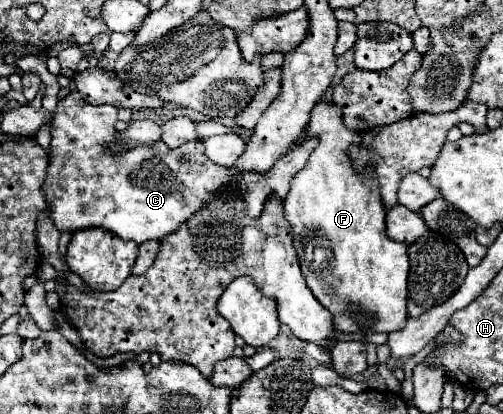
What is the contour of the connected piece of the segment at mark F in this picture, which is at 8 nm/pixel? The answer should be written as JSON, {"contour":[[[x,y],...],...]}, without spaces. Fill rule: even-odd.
{"contour":[[[323,100],[313,108],[305,132],[305,136],[319,138],[319,146],[313,150],[303,170],[293,178],[293,188],[285,198],[285,218],[293,226],[295,248],[307,286],[333,314],[333,326],[339,332],[389,332],[389,326],[405,326],[408,320],[407,246],[393,242],[385,234],[385,206],[379,196],[375,174],[371,170],[357,172],[349,164],[347,148],[351,144],[361,144],[359,132],[347,130],[341,120],[341,110]]]}

